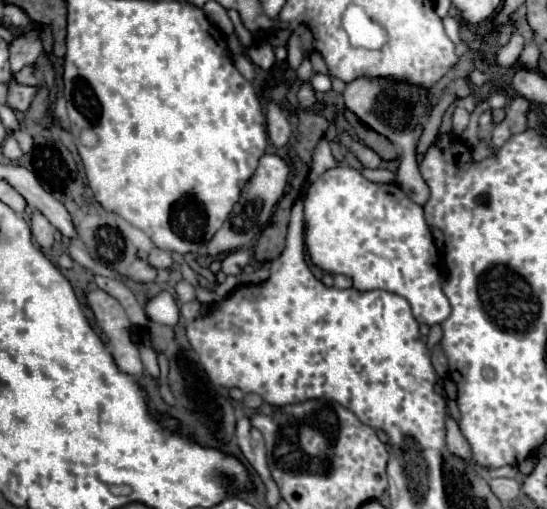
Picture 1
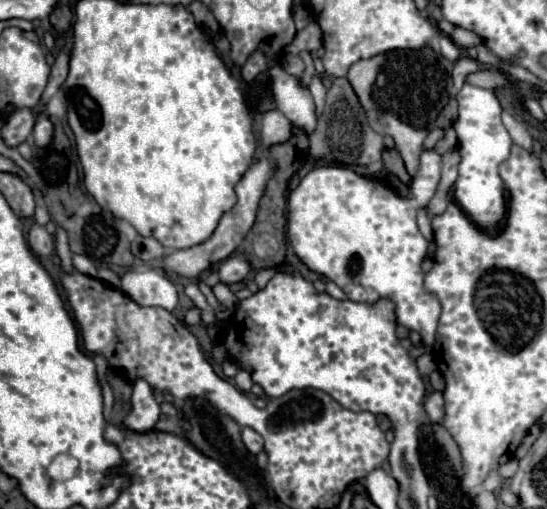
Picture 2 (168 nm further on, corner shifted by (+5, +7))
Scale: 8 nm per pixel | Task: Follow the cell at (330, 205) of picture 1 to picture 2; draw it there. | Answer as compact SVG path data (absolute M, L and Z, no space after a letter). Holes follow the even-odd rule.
M427 150L421 154L421 166L419 166L419 178L413 178L413 184L409 186L407 196L399 196L391 186L383 184L375 178L363 178L355 174L351 168L341 166L319 166L311 170L301 184L289 192L287 198L287 210L289 210L289 222L287 222L287 238L297 254L297 258L313 272L325 276L327 280L335 282L349 300L353 302L365 302L375 304L377 300L391 300L395 304L395 318L399 326L405 326L407 330L413 330L421 336L423 346L429 350L435 342L435 330L441 314L439 300L425 292L423 288L423 270L421 262L427 254L429 242L423 238L423 234L417 228L417 208L423 208L433 198L439 178L441 178L441 150Z

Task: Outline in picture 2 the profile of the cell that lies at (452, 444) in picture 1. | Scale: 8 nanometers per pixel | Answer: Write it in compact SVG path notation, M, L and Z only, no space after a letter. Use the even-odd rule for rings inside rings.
M433 390L427 398L425 398L425 412L427 412L427 416L433 420L433 422L439 422L441 418L443 418L443 414L445 414L445 410L443 410L443 396L441 396L441 392L437 392L437 390Z

